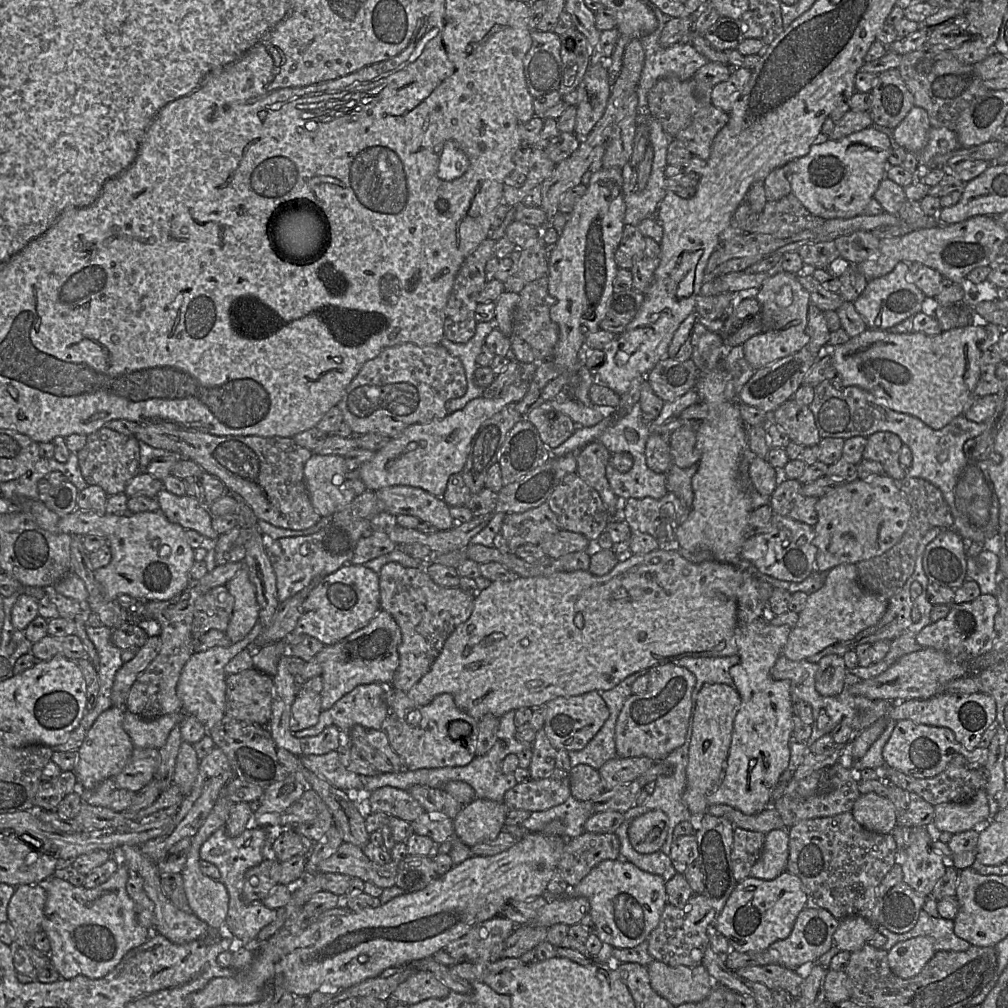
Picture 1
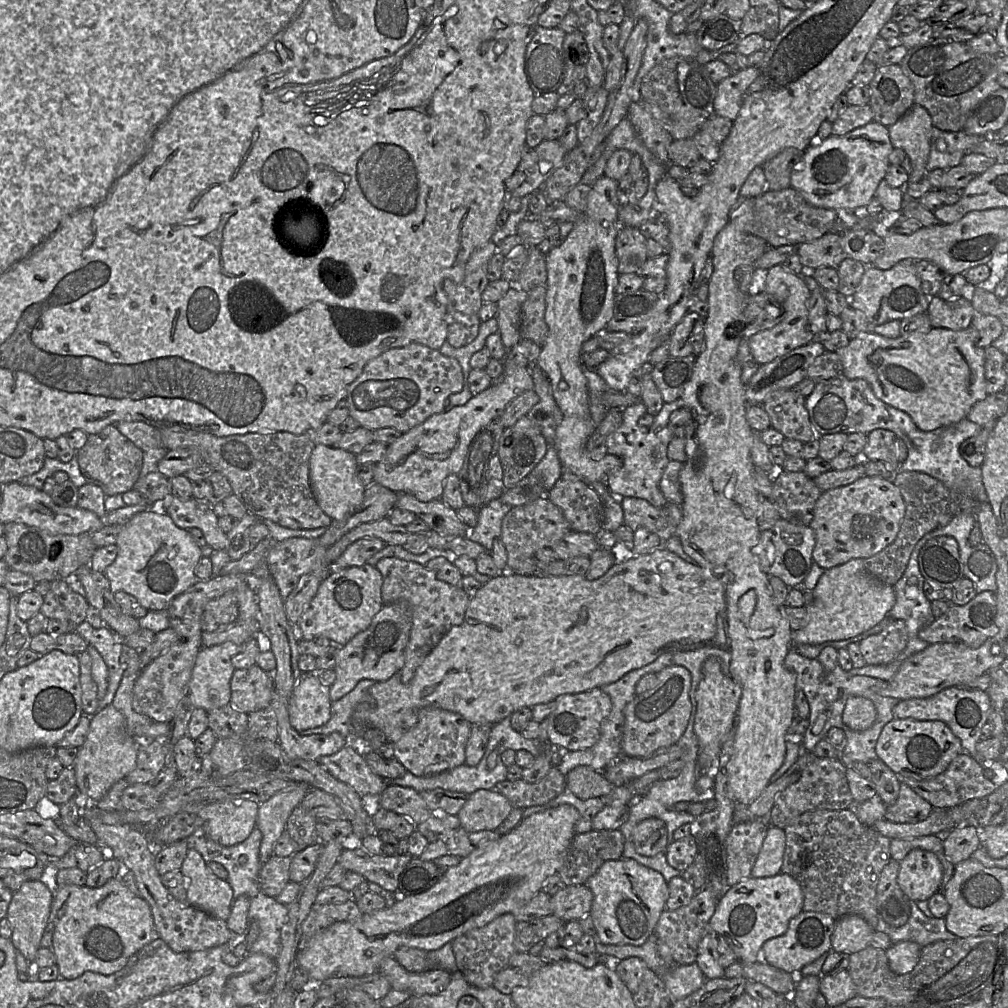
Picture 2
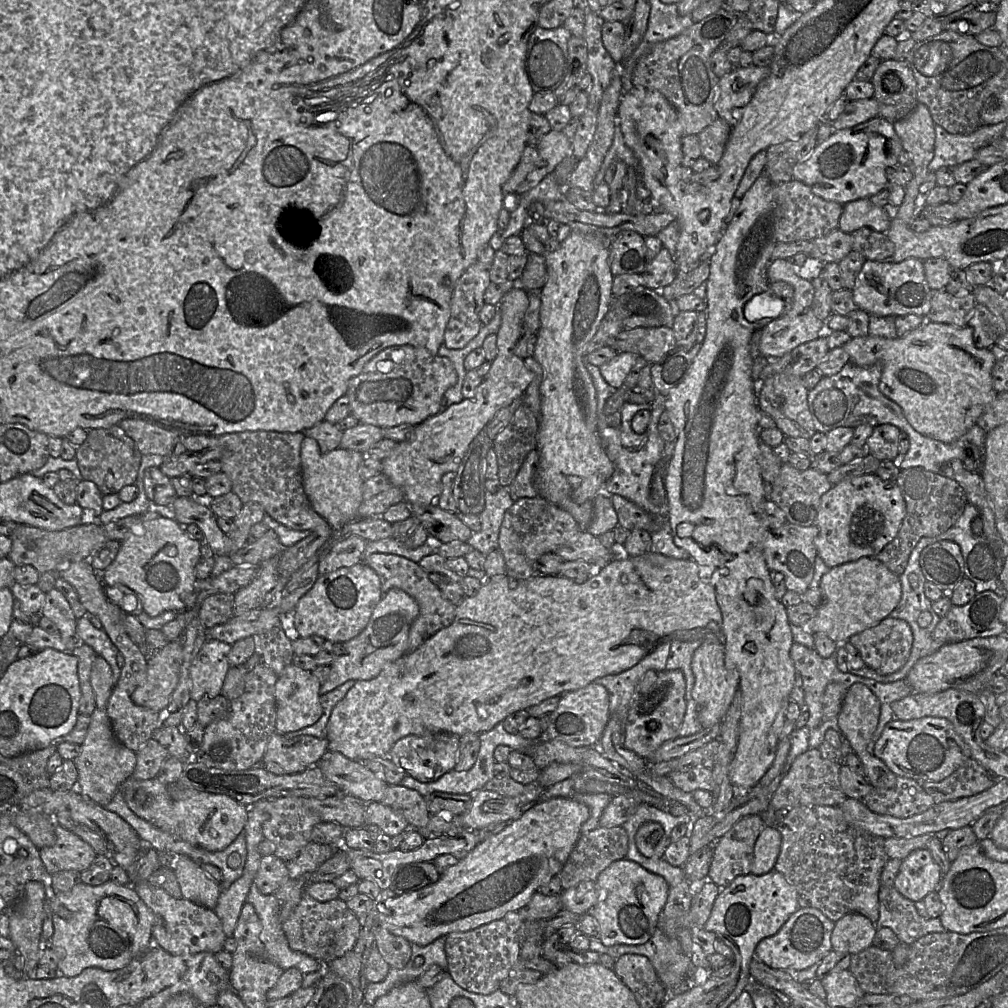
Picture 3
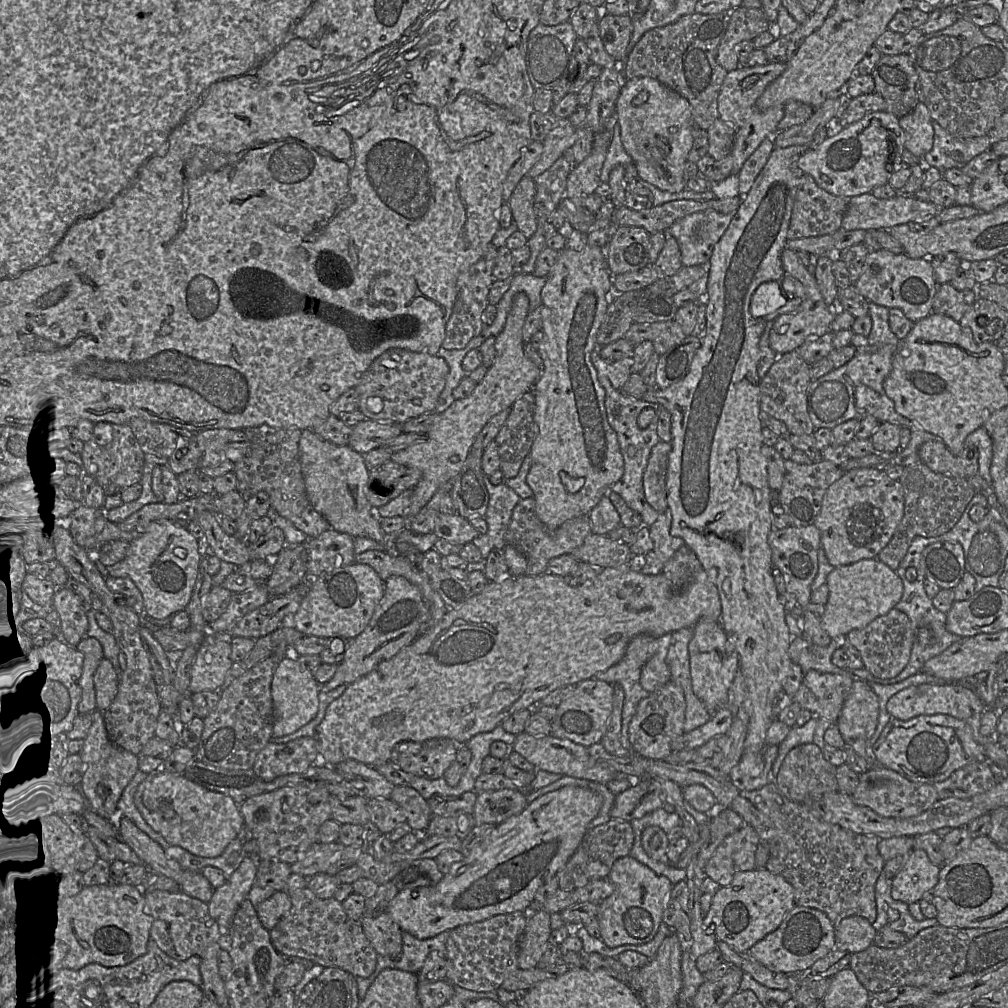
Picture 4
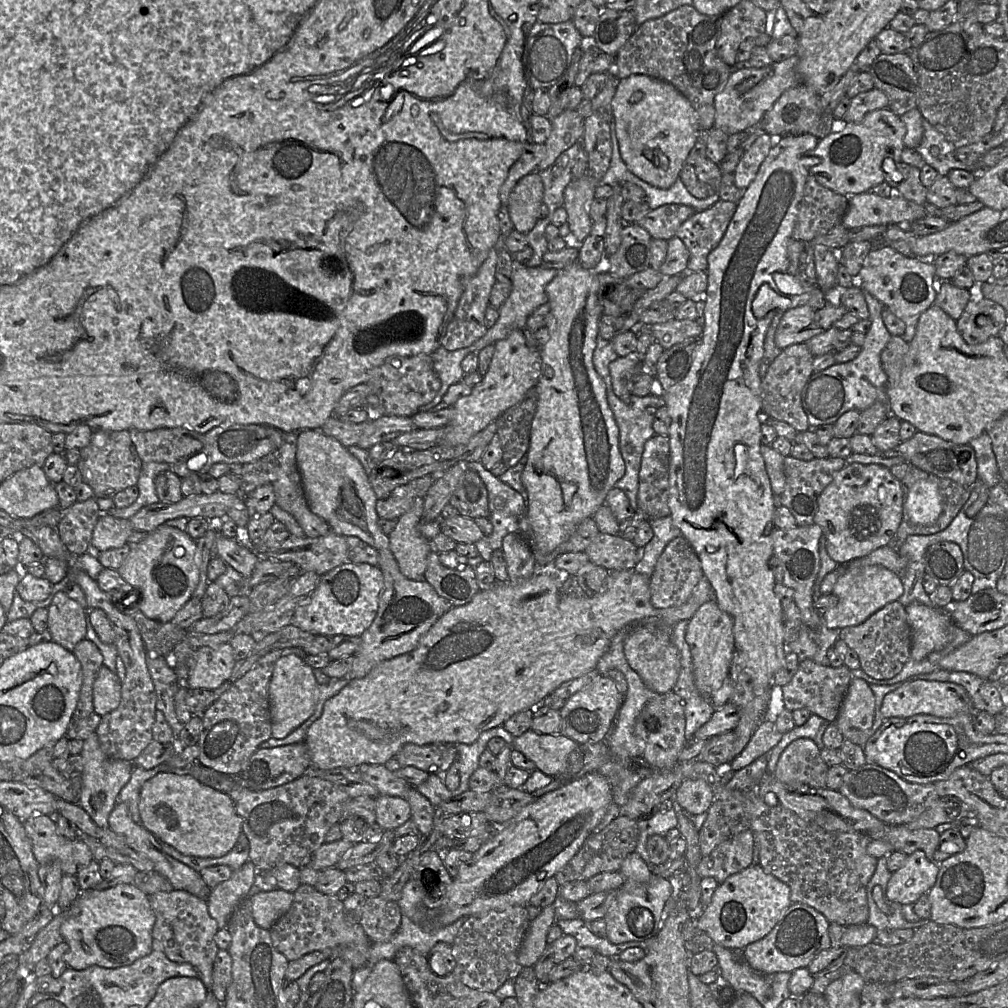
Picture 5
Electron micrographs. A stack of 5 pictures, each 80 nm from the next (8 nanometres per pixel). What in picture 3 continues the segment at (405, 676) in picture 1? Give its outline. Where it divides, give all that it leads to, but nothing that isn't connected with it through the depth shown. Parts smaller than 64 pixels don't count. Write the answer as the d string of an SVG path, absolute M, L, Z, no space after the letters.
M384 553L370 554L365 563L378 574L383 594L392 588L398 588L410 595L419 606L419 614L409 631L408 651L417 649L437 631L451 625L455 618L456 605L443 597L439 588L430 580L428 573L419 563L400 555Z

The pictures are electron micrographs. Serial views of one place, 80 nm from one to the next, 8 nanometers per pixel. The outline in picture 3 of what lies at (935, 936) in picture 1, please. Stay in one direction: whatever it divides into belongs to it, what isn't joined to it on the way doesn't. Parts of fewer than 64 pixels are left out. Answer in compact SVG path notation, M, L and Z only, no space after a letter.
M894 886L880 887L879 918L875 927L877 930L890 928L900 943L908 945L929 933L946 931L939 917L930 919L921 917L915 903L902 896Z

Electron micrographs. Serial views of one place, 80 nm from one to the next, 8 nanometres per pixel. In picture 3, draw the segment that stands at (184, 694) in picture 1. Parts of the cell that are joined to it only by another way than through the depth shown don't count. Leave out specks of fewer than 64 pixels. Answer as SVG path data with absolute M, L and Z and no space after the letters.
M208 639L200 648L190 667L190 697L195 702L204 697L213 698L222 693L230 669L228 643Z

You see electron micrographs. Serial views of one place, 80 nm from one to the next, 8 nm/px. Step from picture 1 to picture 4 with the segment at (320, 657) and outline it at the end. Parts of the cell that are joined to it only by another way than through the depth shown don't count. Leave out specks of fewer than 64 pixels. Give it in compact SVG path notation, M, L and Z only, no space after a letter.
M390 576L385 580L385 591L376 606L366 628L355 638L349 640L344 658L338 664L331 680L321 686L321 691L331 691L342 684L351 684L372 671L380 662L398 654L410 645L420 634L427 620L428 606L420 589L402 576Z

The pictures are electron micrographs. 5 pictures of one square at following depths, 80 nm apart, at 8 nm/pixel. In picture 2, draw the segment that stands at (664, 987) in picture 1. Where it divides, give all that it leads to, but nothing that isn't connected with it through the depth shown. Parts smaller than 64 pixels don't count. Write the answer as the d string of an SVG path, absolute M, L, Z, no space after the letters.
M696 963L672 966L661 979L673 1001L694 993L706 981L706 977Z

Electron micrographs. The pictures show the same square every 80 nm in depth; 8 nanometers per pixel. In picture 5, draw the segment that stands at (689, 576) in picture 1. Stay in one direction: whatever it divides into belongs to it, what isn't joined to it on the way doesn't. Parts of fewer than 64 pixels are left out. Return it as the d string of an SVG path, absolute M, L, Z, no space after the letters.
M634 570L610 572L606 588L594 596L577 597L563 593L560 590L560 576L562 574L557 574L554 571L538 571L530 578L518 583L509 581L496 583L491 588L476 593L467 604L452 607L422 635L415 649L380 662L364 677L350 680L335 696L325 702L320 718L309 727L304 740L310 754L311 766L329 770L334 768L357 769L361 765L393 765L393 759L397 752L408 743L417 745L434 743L472 744L484 731L503 726L504 722L512 715L538 706L560 684L596 669L596 665L609 647L611 639L624 627L634 625L635 622L647 617L658 617L667 625L675 626L681 620L689 620L705 602L716 600L716 594L711 583L703 576L685 603L675 607L656 608L650 601L649 576L637 573Z

